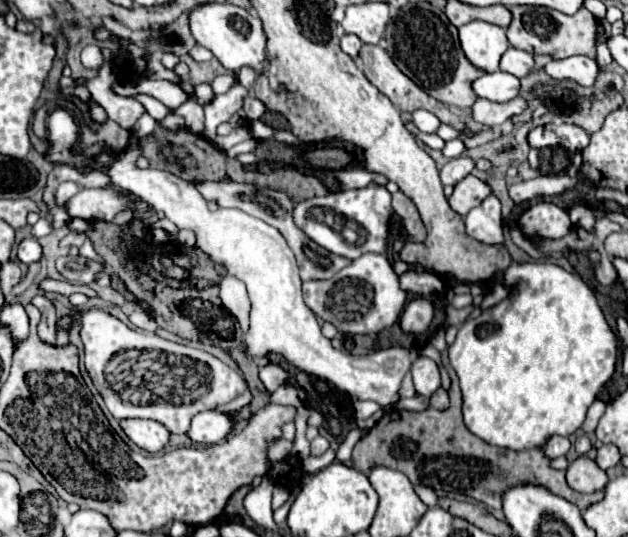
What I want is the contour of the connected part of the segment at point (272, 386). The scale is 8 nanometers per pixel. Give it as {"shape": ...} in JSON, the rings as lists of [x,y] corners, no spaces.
{"shape":[[[266,364],[264,368],[260,368],[260,380],[264,382],[264,386],[274,392],[278,386],[282,386],[288,380],[288,372],[280,366],[280,364]]]}

